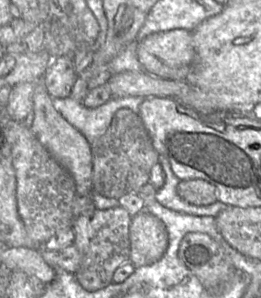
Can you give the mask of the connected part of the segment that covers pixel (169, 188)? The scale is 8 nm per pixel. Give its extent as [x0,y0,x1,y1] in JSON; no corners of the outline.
[156,156,227,217]

